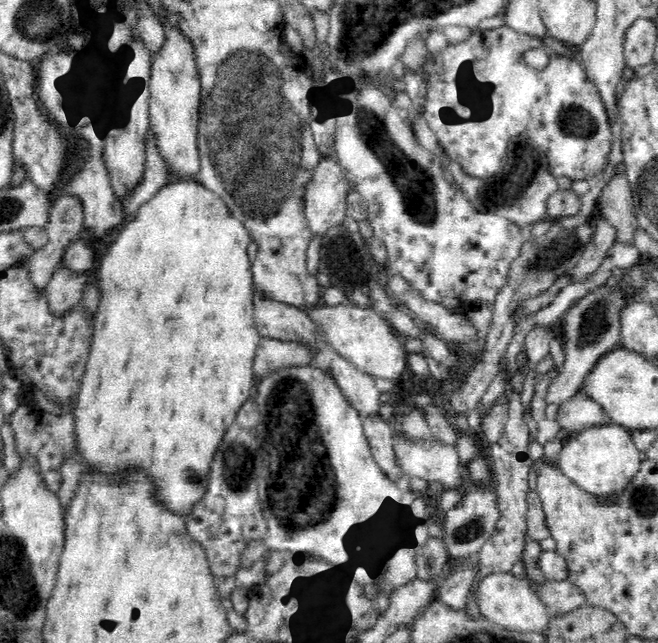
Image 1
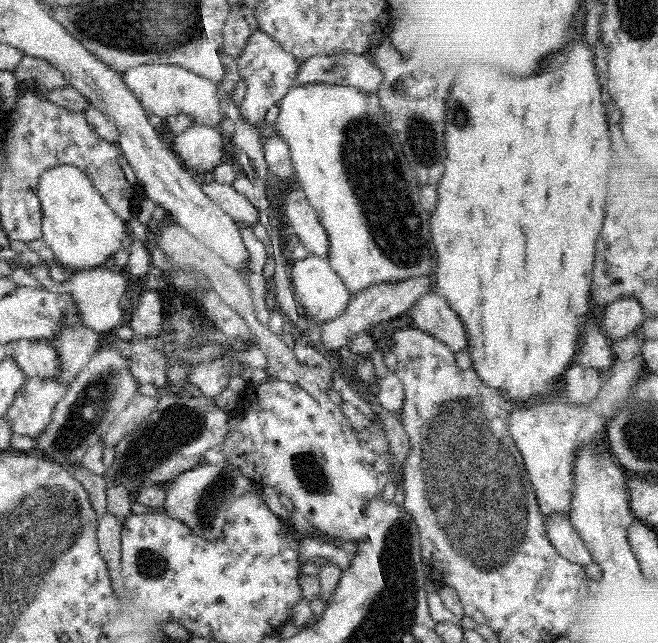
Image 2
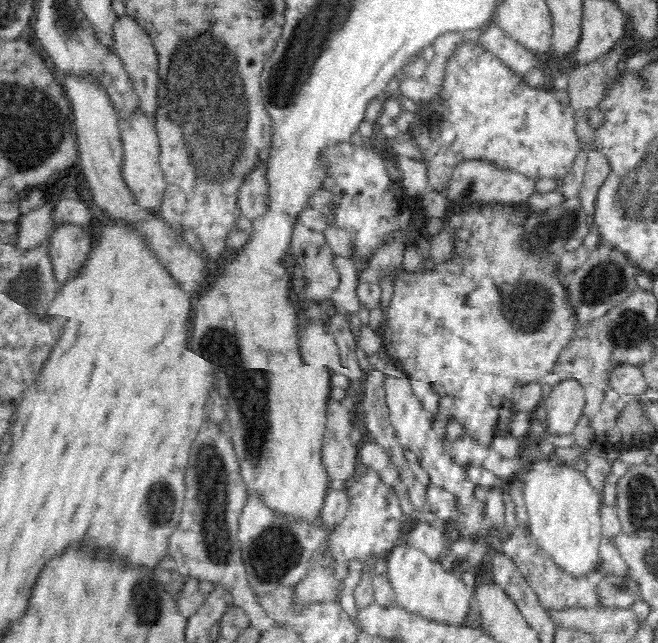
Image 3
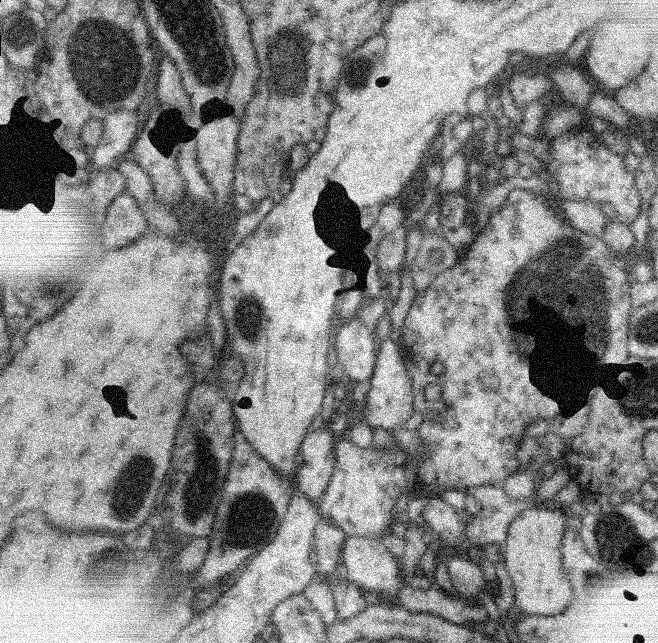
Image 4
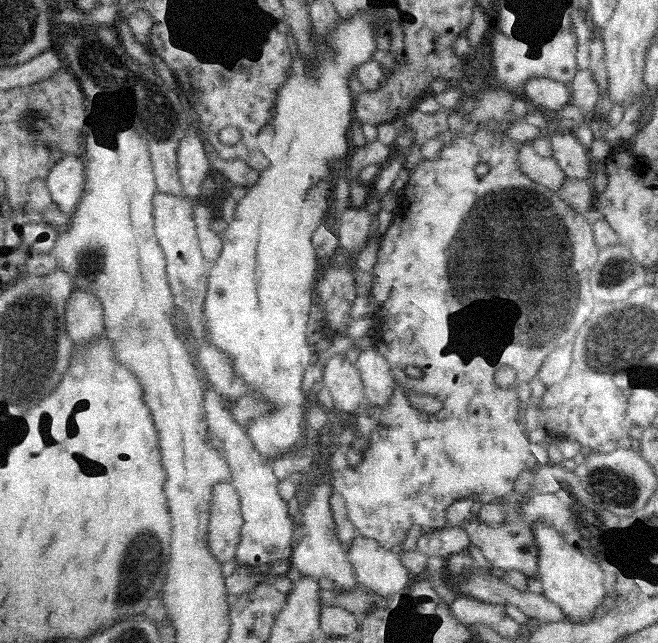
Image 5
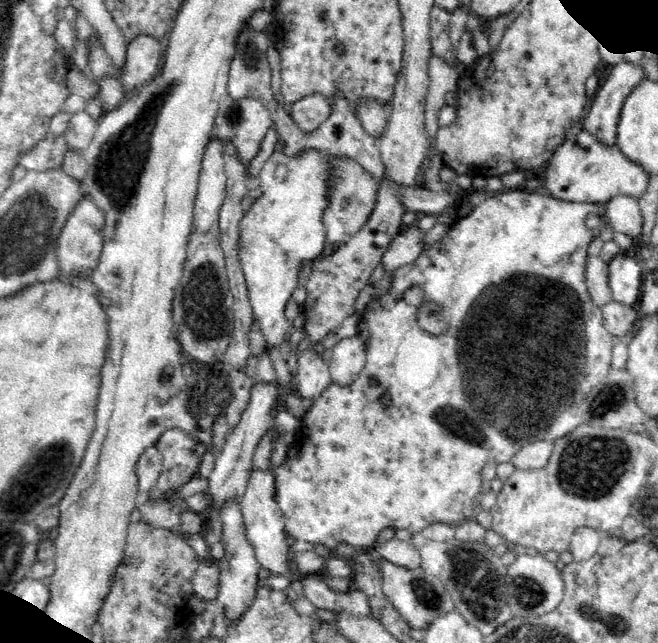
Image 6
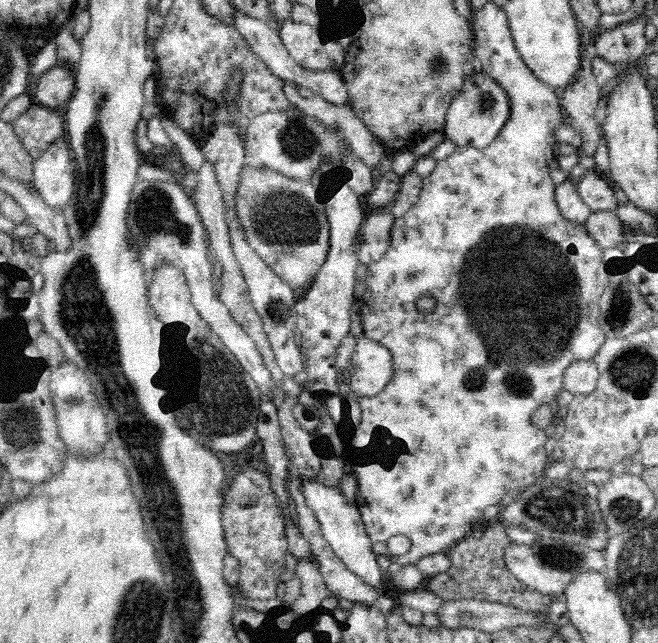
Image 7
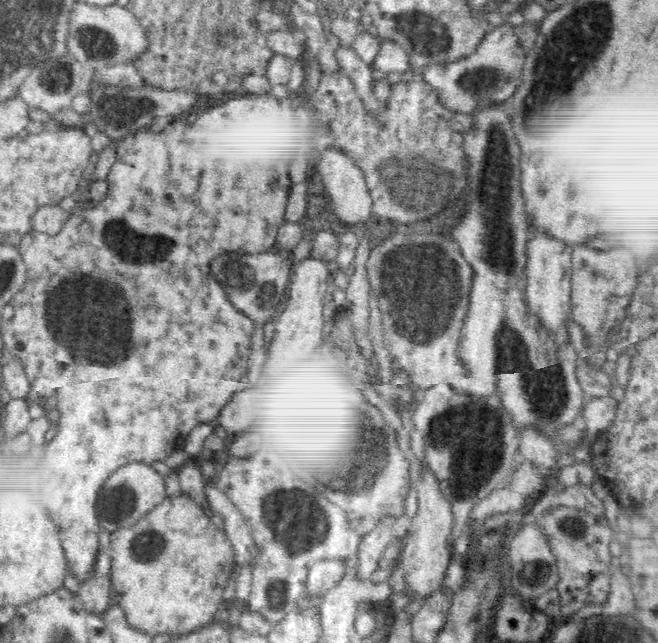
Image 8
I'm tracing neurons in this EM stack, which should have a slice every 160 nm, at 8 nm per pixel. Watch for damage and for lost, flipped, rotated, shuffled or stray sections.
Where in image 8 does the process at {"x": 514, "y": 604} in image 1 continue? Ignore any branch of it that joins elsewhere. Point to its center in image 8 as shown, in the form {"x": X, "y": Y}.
{"x": 348, "y": 193}

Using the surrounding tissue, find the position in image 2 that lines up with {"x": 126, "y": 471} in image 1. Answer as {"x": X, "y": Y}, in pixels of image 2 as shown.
{"x": 535, "y": 126}

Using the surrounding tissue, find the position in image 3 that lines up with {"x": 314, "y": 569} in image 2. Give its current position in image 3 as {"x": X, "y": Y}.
{"x": 389, "y": 95}

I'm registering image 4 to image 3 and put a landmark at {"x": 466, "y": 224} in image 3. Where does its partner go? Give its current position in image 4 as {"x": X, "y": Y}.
{"x": 521, "y": 246}

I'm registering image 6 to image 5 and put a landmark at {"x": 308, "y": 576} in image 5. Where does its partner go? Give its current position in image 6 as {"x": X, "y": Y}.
{"x": 210, "y": 536}

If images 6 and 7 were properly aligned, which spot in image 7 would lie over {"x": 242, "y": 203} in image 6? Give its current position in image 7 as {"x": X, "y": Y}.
{"x": 208, "y": 281}

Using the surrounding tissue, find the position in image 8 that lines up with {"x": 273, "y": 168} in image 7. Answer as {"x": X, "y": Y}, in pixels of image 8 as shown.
{"x": 326, "y": 494}

